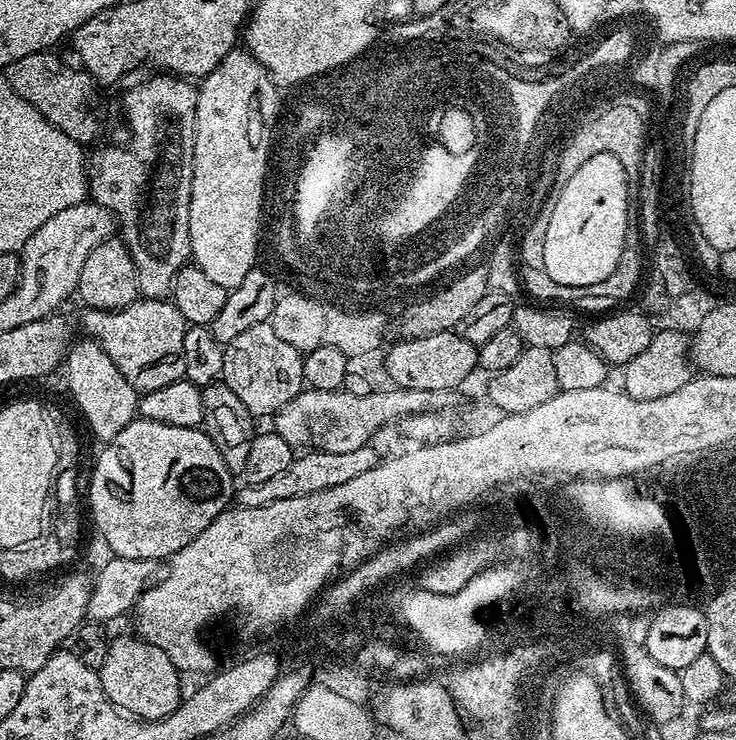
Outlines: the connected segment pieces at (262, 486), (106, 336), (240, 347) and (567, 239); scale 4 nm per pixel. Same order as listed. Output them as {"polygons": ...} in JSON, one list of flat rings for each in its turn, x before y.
{"polygons":[[[372,446,346,450,346,454,308,450,292,459,290,466,286,466,286,470,282,470,274,478,241,487,241,492,239,489,235,493,234,500,241,508,264,508,267,504,282,502,282,498,298,498,302,494,314,494,330,486,342,486,342,482,350,482,350,478,358,478,358,474,366,474,366,470,379,464,381,459,381,453,376,453]],[[137,298,119,310,87,306,81,307,81,309,80,328,84,331,81,333,85,337,98,341,102,350,110,356,110,362,114,362,114,366,118,366,122,378,126,378,126,382,130,382,130,386,135,388,137,393,143,394,150,390,158,390,158,386,170,386,170,382,184,379,182,342,186,338,190,325,187,320,182,318,182,314,176,309,176,305,172,303,171,299]],[[271,323,250,326,238,338,224,345,224,374,222,381,238,396,253,417,275,417,280,407,290,402,305,387,302,378,303,355,283,338,274,334]],[[612,153,594,154,570,174,546,226,544,270,563,286,601,284,618,266,628,240,628,176]]]}

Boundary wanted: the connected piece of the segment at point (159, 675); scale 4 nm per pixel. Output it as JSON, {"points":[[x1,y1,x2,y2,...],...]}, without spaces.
{"points":[[127,634,111,641,98,671,106,699,129,716,141,720,163,720,182,699,178,669,165,652,148,640,141,640,139,635]]}

